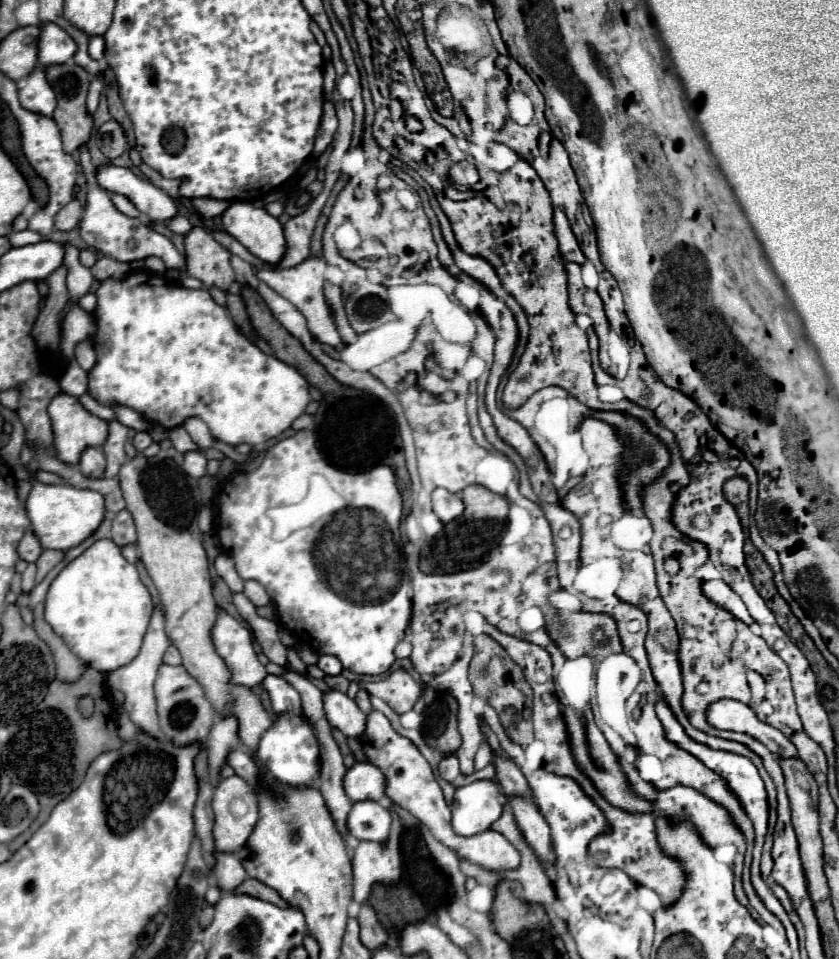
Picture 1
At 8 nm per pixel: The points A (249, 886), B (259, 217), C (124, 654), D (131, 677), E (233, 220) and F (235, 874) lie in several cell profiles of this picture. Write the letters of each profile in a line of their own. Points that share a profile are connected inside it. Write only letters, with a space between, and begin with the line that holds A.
A
B E
C
D
F

